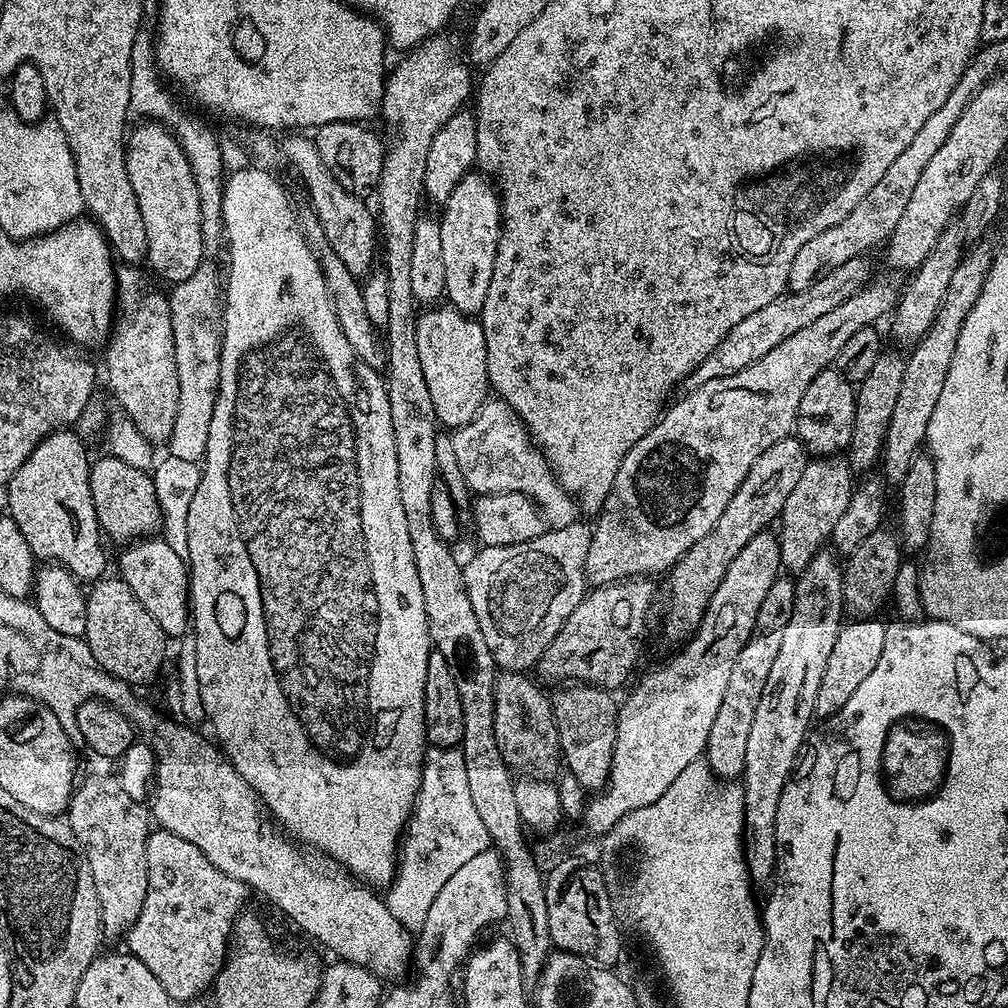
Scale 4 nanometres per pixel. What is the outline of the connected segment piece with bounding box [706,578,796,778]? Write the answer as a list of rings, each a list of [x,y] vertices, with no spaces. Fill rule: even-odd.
[[[777,578],[774,586],[770,586],[769,592],[766,593],[766,598],[762,598],[754,630],[746,646],[742,646],[738,654],[738,662],[730,674],[726,698],[722,698],[718,718],[714,718],[714,726],[710,729],[706,763],[721,778],[736,778],[744,771],[746,738],[750,738],[750,722],[754,722],[758,698],[762,698],[766,677],[770,675],[770,666],[774,658],[778,658],[778,650],[782,647],[782,633],[786,631],[786,622],[790,622],[790,614],[794,610],[796,586],[791,579],[788,579],[789,581],[784,579],[788,578]]]

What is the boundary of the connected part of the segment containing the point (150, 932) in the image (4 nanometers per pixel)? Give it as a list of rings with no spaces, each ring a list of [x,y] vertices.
[[[152,830],[148,833],[146,846],[146,862],[148,863],[148,889],[142,906],[142,914],[134,922],[134,926],[126,934],[127,951],[139,958],[162,982],[162,990],[174,1002],[192,1000],[199,992],[213,987],[216,975],[224,967],[224,961],[230,951],[230,941],[234,935],[234,918],[245,911],[244,903],[248,900],[250,889],[238,878],[230,878],[198,850],[186,838],[178,838],[178,834],[170,834],[163,830]]]

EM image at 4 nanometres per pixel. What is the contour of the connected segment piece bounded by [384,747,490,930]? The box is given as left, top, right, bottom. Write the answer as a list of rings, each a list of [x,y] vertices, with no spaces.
[[[459,747],[455,748],[432,748],[424,757],[424,773],[420,779],[420,789],[416,795],[416,804],[412,808],[412,817],[408,820],[407,829],[402,837],[402,847],[398,852],[397,873],[393,877],[392,883],[387,889],[388,894],[384,896],[387,908],[390,910],[392,917],[402,922],[402,926],[409,930],[418,930],[426,922],[426,916],[430,914],[430,906],[434,903],[434,898],[438,898],[438,890],[446,886],[446,882],[459,868],[474,854],[482,854],[490,846],[488,835],[486,834],[486,825],[482,823],[482,818],[478,815],[478,809],[474,807],[474,802],[470,799],[470,781],[466,779],[466,762],[462,758]]]

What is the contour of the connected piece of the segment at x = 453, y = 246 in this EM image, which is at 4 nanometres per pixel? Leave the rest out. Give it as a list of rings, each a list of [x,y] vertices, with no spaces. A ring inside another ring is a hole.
[[[473,170],[454,186],[454,194],[442,205],[438,219],[442,230],[442,258],[446,265],[447,303],[464,315],[475,317],[486,302],[490,274],[500,237],[500,193],[489,177]]]

